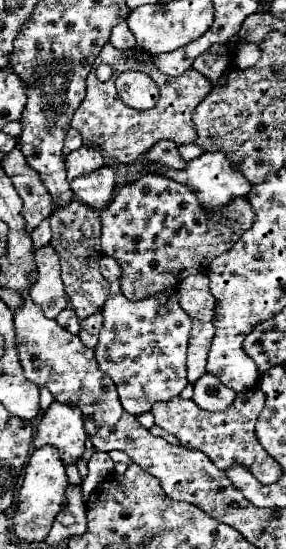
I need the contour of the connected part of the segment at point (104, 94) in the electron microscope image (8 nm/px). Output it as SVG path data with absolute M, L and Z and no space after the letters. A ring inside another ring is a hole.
M106 43L102 47L98 59L92 65L92 71L86 81L86 97L80 103L80 107L76 109L70 125L76 131L80 131L82 139L86 143L98 145L100 149L104 149L108 155L112 155L114 159L118 159L122 163L132 163L162 139L170 139L174 143L192 143L196 139L192 113L194 113L196 105L210 93L210 89L212 89L212 83L206 77L202 77L202 73L198 73L196 69L188 69L180 77L166 77L164 73L154 69L152 55L142 53L140 49L122 51L122 49L116 49L114 45ZM100 63L106 63L112 67L112 77L108 81L100 81L96 77L96 69ZM128 69L136 69L136 71L150 75L152 81L158 85L160 99L152 109L148 109L148 111L132 109L126 103L122 103L122 99L116 95L114 81L122 71L128 71Z

